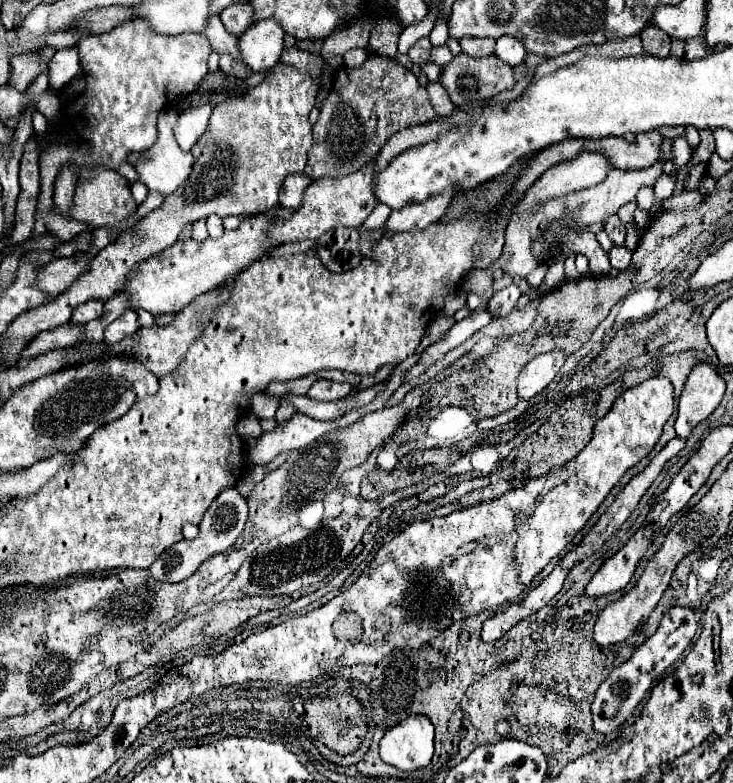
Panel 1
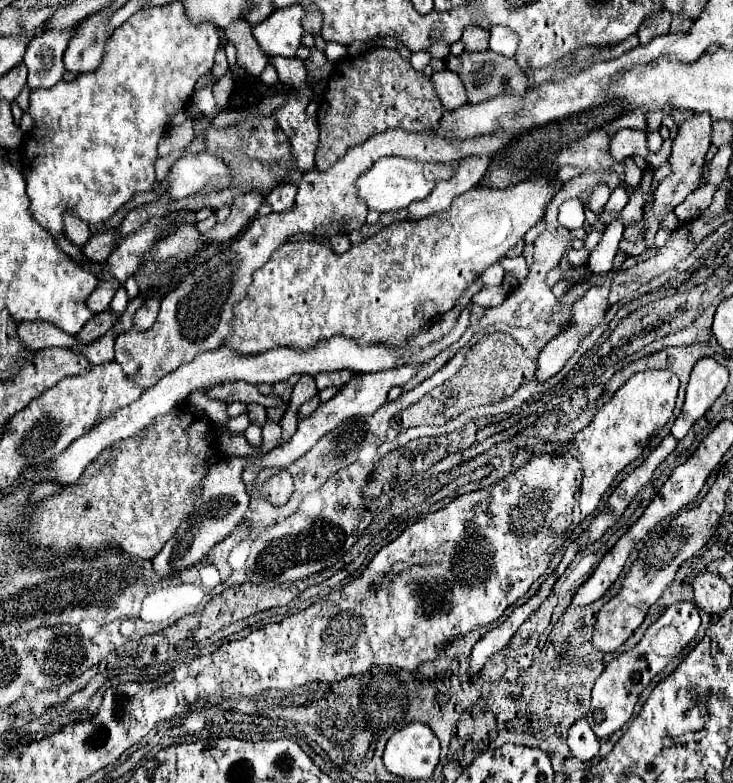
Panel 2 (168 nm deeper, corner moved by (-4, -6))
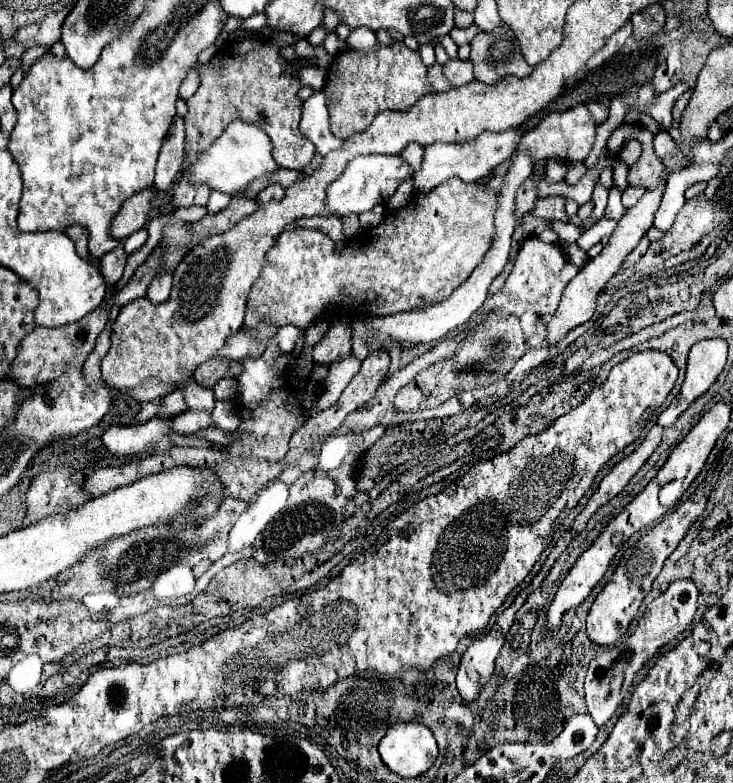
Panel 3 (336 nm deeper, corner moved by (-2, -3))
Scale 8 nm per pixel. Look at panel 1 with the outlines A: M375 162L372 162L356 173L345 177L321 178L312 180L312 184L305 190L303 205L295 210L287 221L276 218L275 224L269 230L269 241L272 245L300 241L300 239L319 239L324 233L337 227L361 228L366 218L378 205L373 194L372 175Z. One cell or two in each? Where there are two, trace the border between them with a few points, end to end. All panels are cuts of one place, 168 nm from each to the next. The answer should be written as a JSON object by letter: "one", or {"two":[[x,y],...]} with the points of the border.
{"A":"one"}

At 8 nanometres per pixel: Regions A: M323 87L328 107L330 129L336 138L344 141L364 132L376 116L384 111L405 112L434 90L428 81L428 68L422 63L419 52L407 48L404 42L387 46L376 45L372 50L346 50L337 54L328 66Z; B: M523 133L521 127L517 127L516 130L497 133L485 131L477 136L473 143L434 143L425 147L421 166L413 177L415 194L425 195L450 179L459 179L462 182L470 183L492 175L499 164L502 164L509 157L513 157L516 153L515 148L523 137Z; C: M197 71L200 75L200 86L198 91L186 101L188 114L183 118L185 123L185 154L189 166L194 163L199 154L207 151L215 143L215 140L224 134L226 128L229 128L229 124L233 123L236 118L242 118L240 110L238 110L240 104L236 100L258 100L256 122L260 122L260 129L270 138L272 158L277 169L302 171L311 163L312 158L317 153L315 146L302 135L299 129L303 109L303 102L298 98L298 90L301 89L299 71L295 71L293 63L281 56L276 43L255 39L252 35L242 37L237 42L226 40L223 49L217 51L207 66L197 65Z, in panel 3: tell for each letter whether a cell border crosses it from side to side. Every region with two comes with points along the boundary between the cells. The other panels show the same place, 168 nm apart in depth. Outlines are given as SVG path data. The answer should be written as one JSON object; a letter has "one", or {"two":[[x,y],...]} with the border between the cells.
{"A":"one","B":"one","C":"one"}

